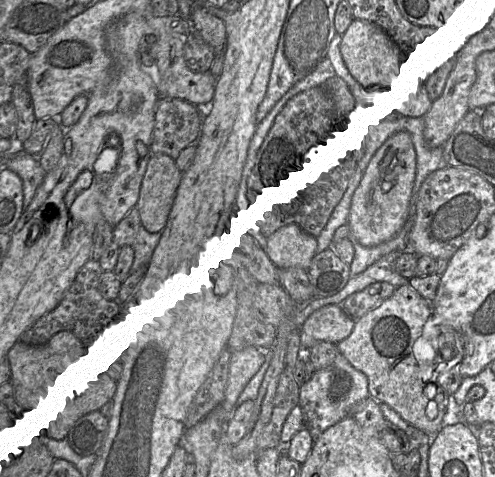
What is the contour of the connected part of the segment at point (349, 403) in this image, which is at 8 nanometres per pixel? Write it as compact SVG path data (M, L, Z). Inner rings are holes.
M339 352L331 365L315 371L311 378L300 386L299 405L304 416L304 425L315 440L341 419L353 417L355 407L369 396L367 376L352 366Z

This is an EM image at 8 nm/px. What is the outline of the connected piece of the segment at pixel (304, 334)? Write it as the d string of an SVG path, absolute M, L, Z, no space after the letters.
M329 304L314 311L299 330L301 346L309 349L320 341L337 344L353 330L355 320L339 305Z

